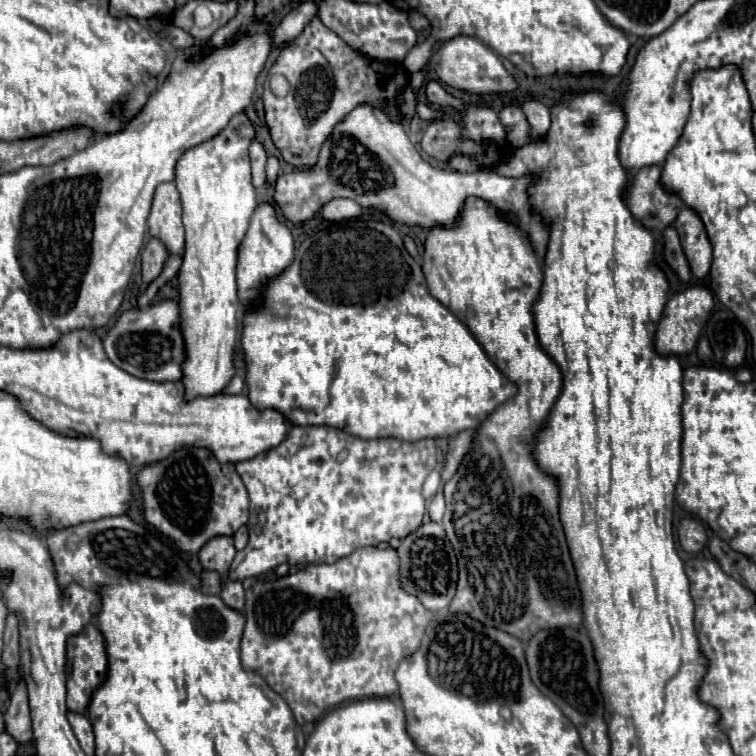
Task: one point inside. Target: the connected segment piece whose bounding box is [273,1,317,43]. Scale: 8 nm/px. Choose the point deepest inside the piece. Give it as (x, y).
(292, 25)

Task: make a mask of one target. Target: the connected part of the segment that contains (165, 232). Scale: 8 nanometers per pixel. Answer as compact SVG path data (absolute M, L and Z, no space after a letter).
M173 183L157 185L147 223L149 223L149 233L165 245L169 255L183 253L185 231L181 223L181 201Z

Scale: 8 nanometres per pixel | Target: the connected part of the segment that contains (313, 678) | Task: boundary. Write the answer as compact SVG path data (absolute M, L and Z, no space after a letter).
M361 547L361 549L353 551L351 555L339 559L333 565L325 565L325 563L307 565L307 567L303 567L295 573L289 573L285 577L279 577L275 581L257 581L247 591L245 617L247 617L247 625L245 625L245 633L243 633L243 641L241 641L241 663L243 663L243 667L261 673L265 677L265 681L269 683L269 687L275 689L289 703L289 707L295 713L297 723L305 725L305 723L317 721L329 707L339 705L343 701L363 699L363 697L391 697L393 693L397 693L399 685L395 681L395 669L397 669L399 661L403 661L405 657L411 657L417 651L417 645L421 645L421 637L425 635L425 627L435 617L435 613L425 609L421 605L421 601L417 601L417 597L413 597L411 593L405 593L405 589L401 589L397 549L393 549L393 547L389 547L389 549Z

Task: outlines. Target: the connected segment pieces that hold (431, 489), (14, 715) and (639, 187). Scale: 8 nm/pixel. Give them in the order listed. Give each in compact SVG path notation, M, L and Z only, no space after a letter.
M431 471L431 475L427 477L427 481L425 481L425 485L423 485L423 495L425 495L425 499L431 499L437 491L439 491L439 487L441 487L441 471Z
M19 681L17 689L11 695L11 703L5 711L5 731L17 743L31 743L33 741L31 715L29 715L29 703L27 703L27 687L23 681Z
M661 165L643 167L631 177L631 187L625 195L629 211L649 229L669 227L677 219L683 201L675 193L663 193Z

